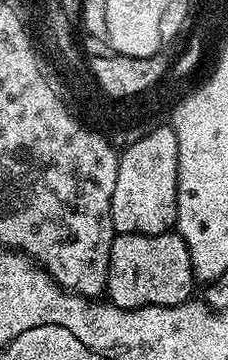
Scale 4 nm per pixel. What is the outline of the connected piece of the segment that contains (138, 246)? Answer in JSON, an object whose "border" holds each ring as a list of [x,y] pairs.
{"border":[[[179,233],[116,234],[108,261],[107,301],[118,308],[177,306],[193,297],[194,275],[190,252]]]}

